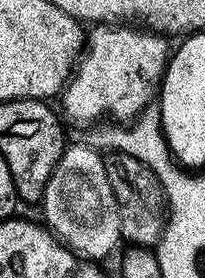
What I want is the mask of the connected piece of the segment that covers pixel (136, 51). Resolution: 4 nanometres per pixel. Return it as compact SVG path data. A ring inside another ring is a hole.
M99 23L92 29L95 30L86 34L83 51L62 89L62 116L79 125L99 121L102 117L130 123L156 96L169 60L168 38L127 23Z

